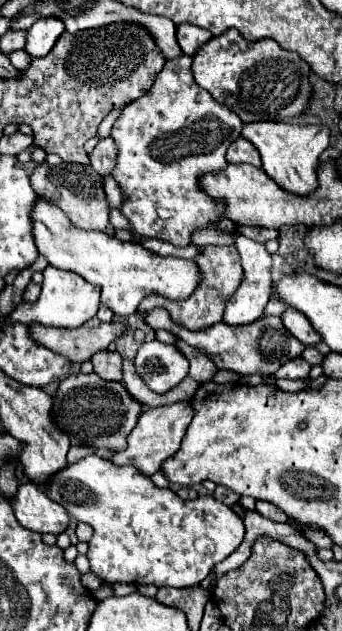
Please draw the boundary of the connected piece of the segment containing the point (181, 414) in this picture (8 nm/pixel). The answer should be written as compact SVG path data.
M174 402L166 406L148 408L144 410L144 416L140 416L136 428L130 432L128 448L124 452L114 452L108 458L118 466L132 464L140 472L146 472L148 476L152 476L162 468L164 460L170 458L180 448L180 440L184 438L186 428L192 422L192 418L194 418L194 408L190 402Z

